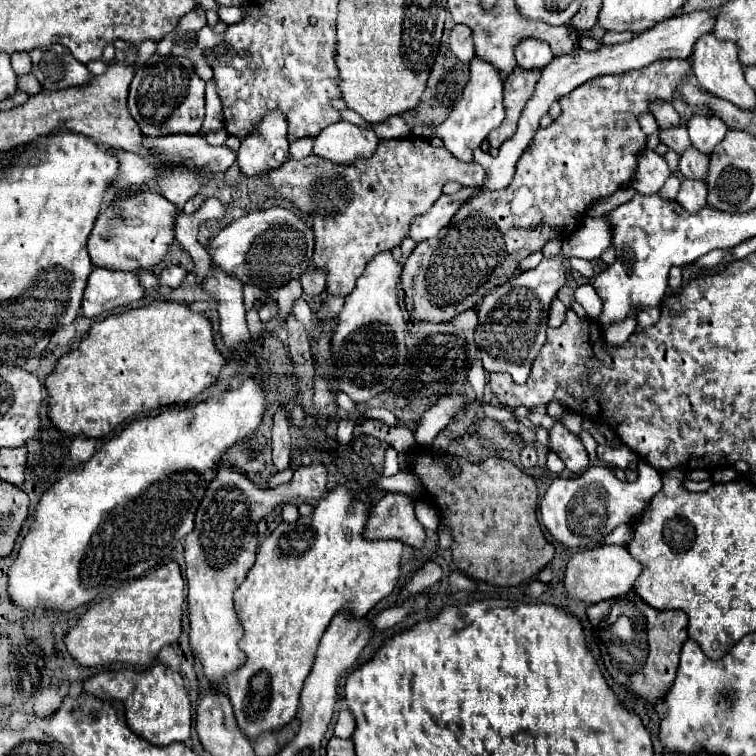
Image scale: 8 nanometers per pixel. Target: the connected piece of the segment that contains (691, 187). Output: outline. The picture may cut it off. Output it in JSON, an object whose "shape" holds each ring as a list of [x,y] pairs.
{"shape":[[[683,180],[677,202],[691,214],[707,206],[707,184],[703,180]]]}

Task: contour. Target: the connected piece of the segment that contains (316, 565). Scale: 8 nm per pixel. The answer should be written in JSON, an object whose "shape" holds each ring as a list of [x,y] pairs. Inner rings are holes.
{"shape":[[[337,484],[315,506],[311,516],[299,516],[295,524],[281,522],[259,546],[253,568],[235,592],[235,608],[245,630],[239,648],[247,654],[247,662],[227,676],[227,696],[231,698],[237,724],[249,740],[293,720],[303,682],[315,660],[317,644],[331,618],[343,608],[365,616],[379,600],[393,592],[399,580],[403,544],[399,540],[367,540],[363,536],[369,520],[369,504],[365,500],[361,492]]]}

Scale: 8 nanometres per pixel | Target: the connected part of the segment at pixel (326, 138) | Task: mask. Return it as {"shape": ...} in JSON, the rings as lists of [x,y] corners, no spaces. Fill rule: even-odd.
{"shape":[[[341,120],[337,124],[331,124],[331,126],[323,128],[321,134],[313,138],[313,154],[323,156],[323,158],[327,158],[331,162],[337,162],[337,164],[353,164],[353,160],[359,158],[359,156],[361,158],[369,158],[371,152],[377,148],[377,140],[379,138],[371,130],[371,126],[361,128],[361,126],[355,126],[351,122],[343,122]]]}

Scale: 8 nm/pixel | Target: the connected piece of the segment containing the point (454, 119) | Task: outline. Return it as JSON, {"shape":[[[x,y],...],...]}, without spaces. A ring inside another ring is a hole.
{"shape":[[[475,56],[469,62],[469,80],[463,88],[461,100],[455,104],[451,110],[449,118],[439,124],[437,128],[427,126],[415,126],[413,134],[422,138],[439,136],[445,142],[445,148],[459,160],[471,162],[473,160],[473,150],[481,146],[481,142],[487,138],[487,134],[497,128],[505,118],[505,108],[503,108],[503,74],[487,60]]]}

